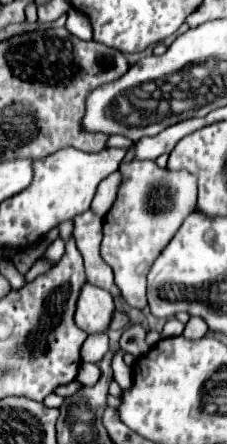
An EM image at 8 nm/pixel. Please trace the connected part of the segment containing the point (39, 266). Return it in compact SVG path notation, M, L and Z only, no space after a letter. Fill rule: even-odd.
M42 258L36 260L36 262L33 264L33 266L25 275L26 283L33 281L38 275L41 275L42 273L46 273L46 271L48 271L48 269L50 269L50 267L53 267L54 265L55 264L52 264L51 262L47 262Z

